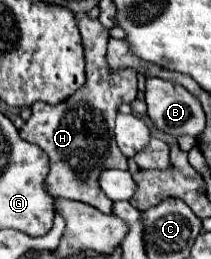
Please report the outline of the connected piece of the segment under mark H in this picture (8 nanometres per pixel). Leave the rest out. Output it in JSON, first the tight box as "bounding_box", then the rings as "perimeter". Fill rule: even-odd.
{"bounding_box":[19,19,137,213],"perimeter":[[[79,19],[79,31],[83,37],[85,61],[87,61],[87,83],[73,93],[69,99],[49,105],[35,103],[31,117],[19,129],[21,139],[37,143],[51,159],[51,171],[47,175],[47,191],[55,199],[73,199],[97,207],[103,213],[111,213],[113,201],[105,197],[99,187],[99,175],[105,169],[127,169],[127,157],[115,143],[115,115],[119,105],[131,103],[137,97],[137,73],[135,69],[111,69],[107,65],[107,41],[109,29],[97,19]]]}

